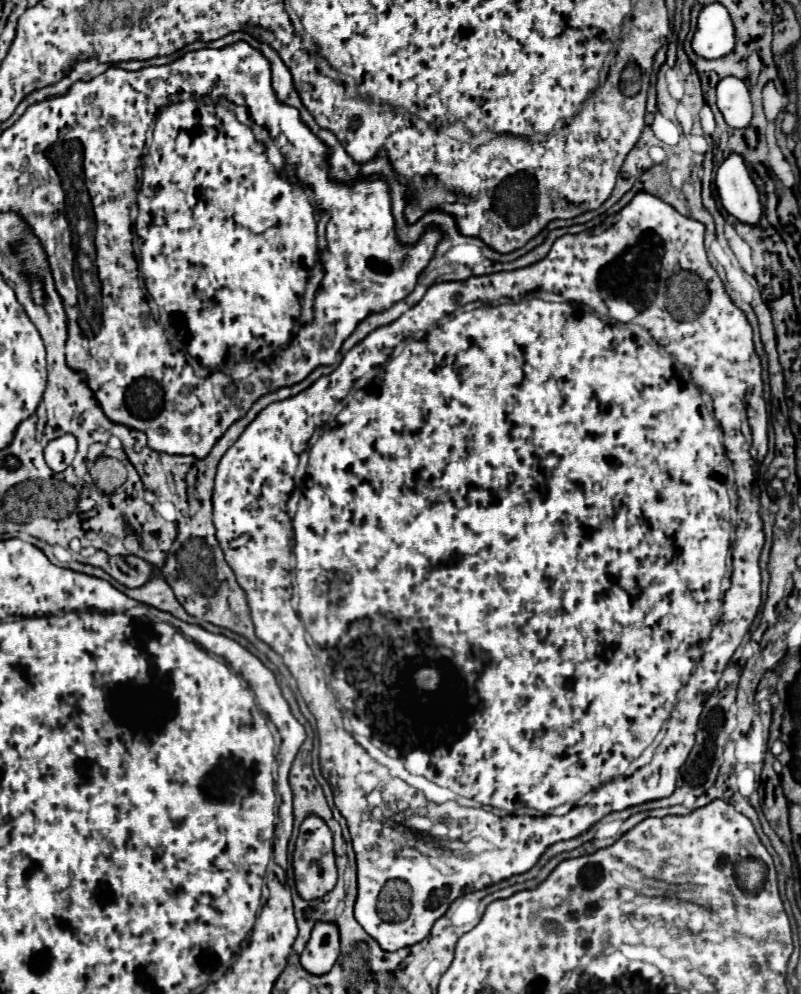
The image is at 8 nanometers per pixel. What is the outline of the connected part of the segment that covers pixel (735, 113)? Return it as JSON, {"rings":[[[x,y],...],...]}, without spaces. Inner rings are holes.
{"rings":[[[724,78],[716,88],[716,104],[732,128],[746,128],[752,120],[752,104],[750,94],[740,78]]]}

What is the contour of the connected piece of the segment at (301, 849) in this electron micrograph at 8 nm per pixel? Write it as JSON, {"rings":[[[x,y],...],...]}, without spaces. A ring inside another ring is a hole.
{"rings":[[[308,816],[302,822],[292,864],[294,864],[294,874],[296,874],[296,890],[302,900],[306,900],[306,902],[318,900],[336,886],[338,872],[336,872],[336,864],[334,864],[333,835],[322,818]]]}

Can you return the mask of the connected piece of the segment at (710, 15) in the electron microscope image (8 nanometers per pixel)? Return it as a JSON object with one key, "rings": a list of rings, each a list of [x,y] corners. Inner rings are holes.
{"rings":[[[715,2],[705,6],[698,16],[698,30],[692,48],[702,58],[720,58],[735,44],[732,20],[726,8]]]}

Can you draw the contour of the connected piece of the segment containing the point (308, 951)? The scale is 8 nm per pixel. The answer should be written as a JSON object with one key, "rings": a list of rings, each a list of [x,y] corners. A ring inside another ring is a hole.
{"rings":[[[316,922],[308,946],[300,954],[300,964],[308,974],[322,976],[330,972],[338,954],[340,954],[340,944],[338,944],[336,924]]]}

